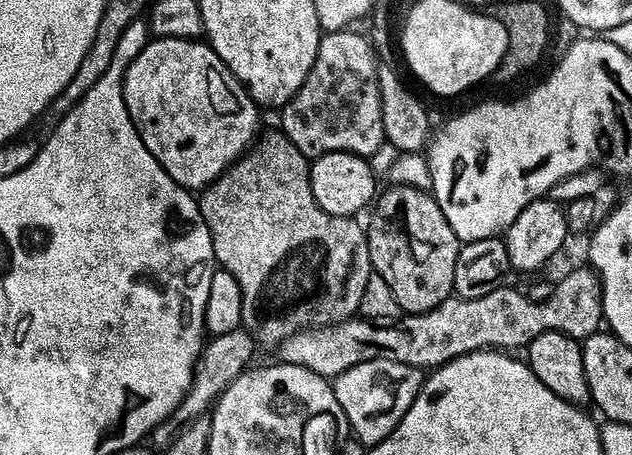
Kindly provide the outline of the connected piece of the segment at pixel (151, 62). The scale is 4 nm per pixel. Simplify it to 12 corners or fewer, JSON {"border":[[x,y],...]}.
{"border":[[149,38],[124,71],[146,149],[203,192],[262,111],[207,42]]}

